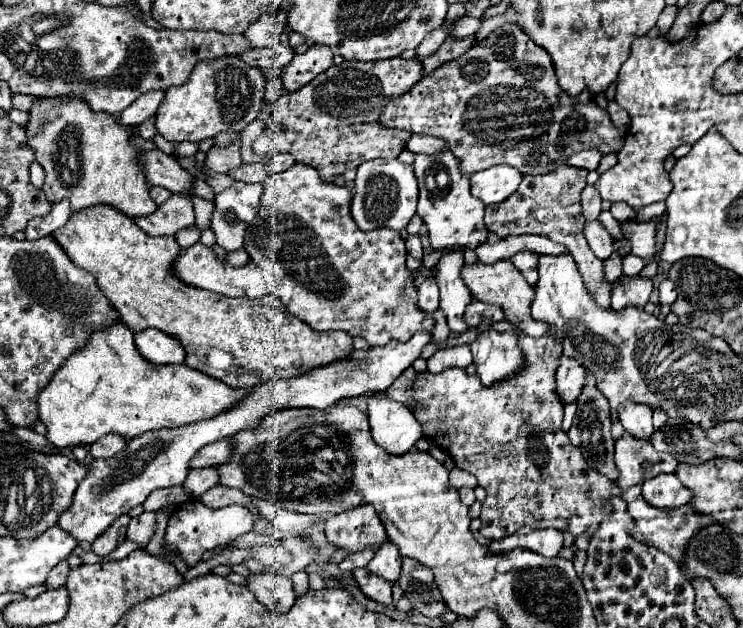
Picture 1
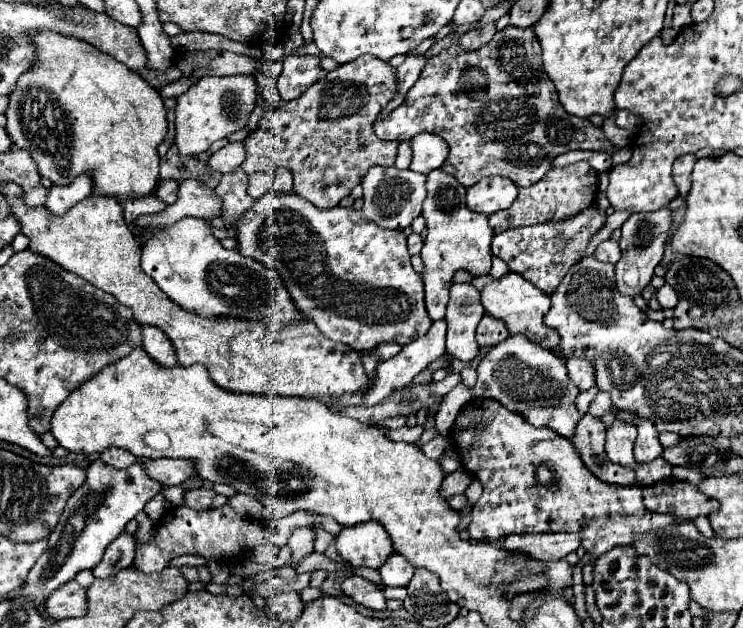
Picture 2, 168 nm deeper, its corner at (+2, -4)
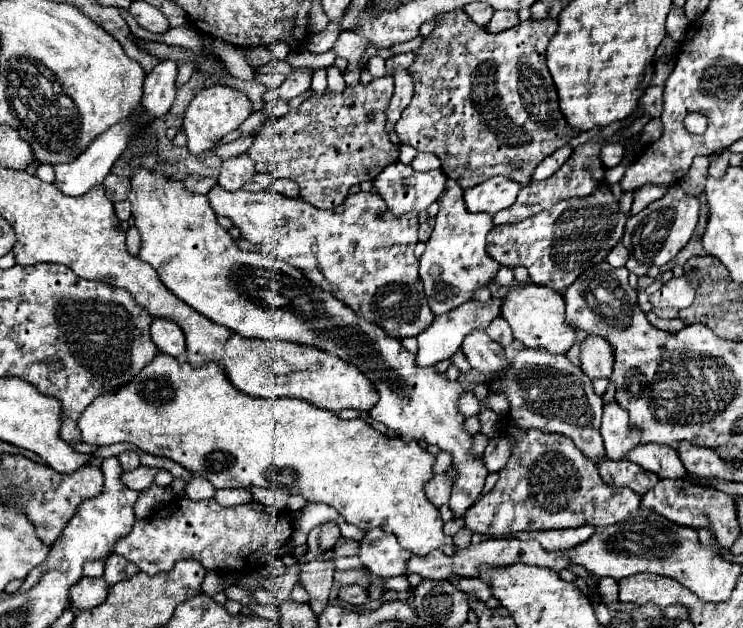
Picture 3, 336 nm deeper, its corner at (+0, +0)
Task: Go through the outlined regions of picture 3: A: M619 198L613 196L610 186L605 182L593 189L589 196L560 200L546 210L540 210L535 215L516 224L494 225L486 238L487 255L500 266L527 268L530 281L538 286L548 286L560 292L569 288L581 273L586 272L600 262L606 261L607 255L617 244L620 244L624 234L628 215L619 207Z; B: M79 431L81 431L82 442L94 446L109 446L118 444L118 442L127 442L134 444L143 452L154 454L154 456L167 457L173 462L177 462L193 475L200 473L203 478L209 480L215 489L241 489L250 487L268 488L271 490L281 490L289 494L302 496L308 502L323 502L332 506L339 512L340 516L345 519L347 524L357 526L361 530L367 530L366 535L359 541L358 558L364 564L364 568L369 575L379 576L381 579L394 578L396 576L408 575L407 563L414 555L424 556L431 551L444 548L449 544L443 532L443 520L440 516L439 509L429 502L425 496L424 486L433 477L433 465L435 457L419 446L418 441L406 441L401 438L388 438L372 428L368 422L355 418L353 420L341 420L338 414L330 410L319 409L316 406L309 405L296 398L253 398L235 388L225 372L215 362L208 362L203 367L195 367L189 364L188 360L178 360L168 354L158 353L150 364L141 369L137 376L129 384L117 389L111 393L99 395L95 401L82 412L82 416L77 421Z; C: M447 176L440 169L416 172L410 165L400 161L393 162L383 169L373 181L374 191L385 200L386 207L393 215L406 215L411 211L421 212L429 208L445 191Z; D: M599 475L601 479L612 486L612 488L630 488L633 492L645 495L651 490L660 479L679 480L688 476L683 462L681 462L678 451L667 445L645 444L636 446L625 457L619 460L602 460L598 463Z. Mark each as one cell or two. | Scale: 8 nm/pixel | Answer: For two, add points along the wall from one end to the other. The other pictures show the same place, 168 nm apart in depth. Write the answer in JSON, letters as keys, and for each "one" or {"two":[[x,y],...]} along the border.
{"A":"one","B":{"two":[[367,531],[374,527],[380,527],[390,532],[402,547],[409,549],[414,554]]},"C":"one","D":{"two":[[622,459],[640,464],[659,479]]}}

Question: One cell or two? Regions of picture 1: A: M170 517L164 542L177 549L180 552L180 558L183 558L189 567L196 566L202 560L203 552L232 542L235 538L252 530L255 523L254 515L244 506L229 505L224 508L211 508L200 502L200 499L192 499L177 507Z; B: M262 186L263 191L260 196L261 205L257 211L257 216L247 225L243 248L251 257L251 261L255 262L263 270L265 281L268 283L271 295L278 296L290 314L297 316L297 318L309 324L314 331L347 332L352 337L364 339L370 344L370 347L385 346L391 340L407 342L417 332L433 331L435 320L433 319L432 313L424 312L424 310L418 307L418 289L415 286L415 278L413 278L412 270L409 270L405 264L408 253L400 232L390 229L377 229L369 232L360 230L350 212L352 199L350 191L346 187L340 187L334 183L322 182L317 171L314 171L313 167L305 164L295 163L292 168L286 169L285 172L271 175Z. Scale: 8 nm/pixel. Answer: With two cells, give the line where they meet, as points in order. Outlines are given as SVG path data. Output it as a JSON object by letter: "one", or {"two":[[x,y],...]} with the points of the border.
{"A":"one","B":"one"}

